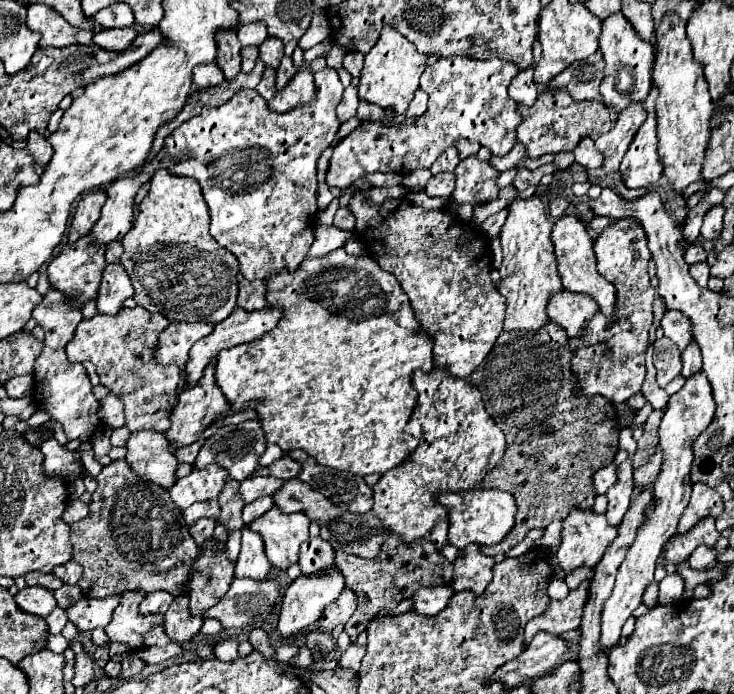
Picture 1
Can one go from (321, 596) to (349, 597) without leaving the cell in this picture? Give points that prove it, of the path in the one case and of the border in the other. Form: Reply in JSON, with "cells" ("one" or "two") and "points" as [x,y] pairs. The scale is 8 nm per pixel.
{"cells":"two","points":[[314,627],[317,620],[322,616],[323,608],[326,608],[327,604],[331,604],[331,602],[338,599],[345,588]]}

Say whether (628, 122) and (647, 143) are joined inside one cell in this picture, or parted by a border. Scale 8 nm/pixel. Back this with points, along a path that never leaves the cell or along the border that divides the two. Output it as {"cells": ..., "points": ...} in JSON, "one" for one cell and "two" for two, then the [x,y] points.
{"cells":"two","points":[[617,174],[625,152],[629,149],[635,134],[642,127],[643,122],[647,119],[644,103]]}

